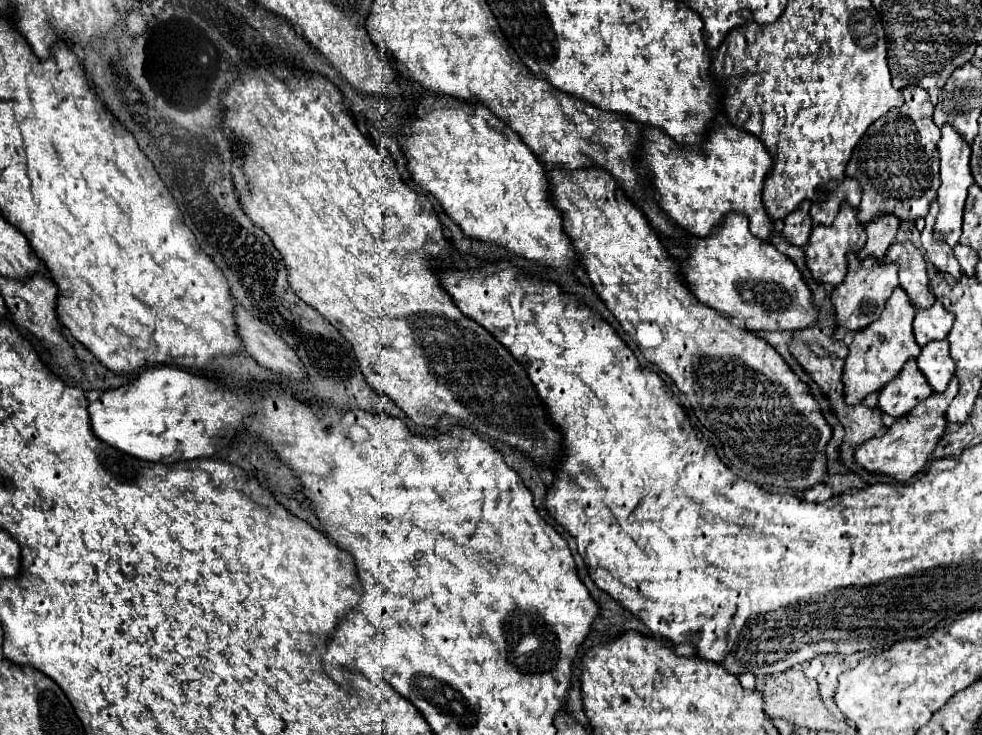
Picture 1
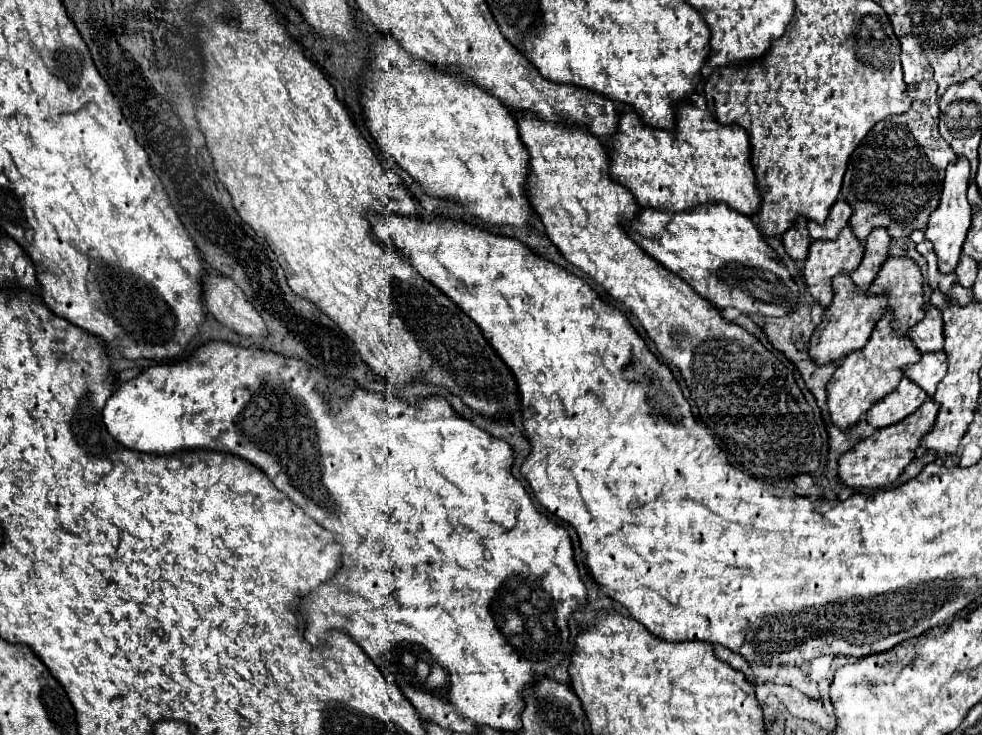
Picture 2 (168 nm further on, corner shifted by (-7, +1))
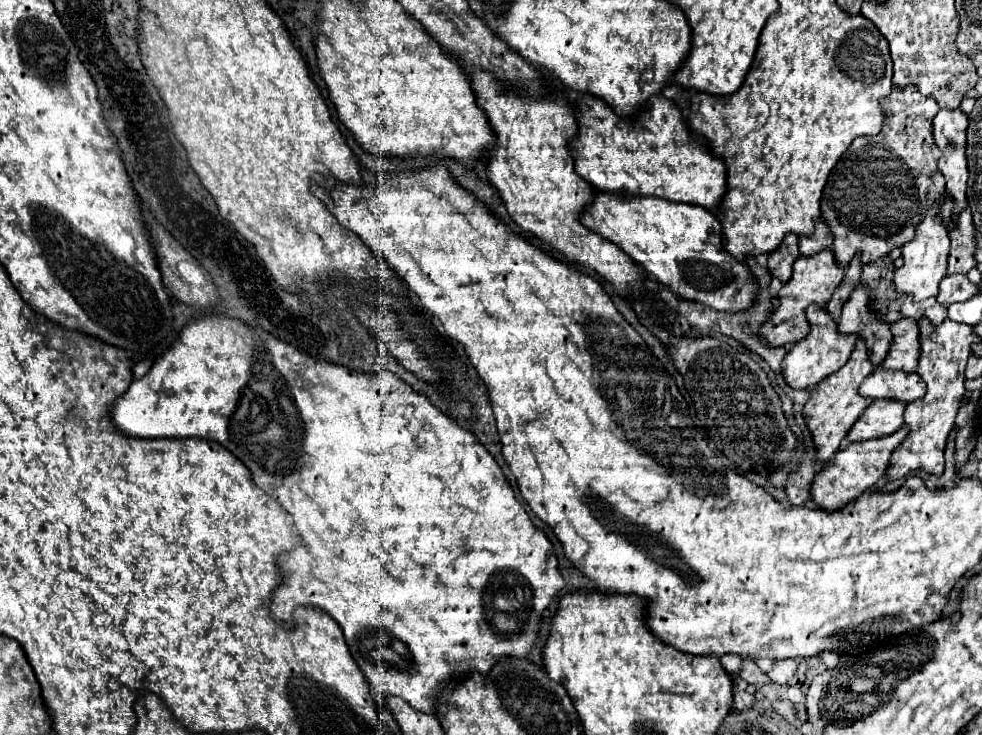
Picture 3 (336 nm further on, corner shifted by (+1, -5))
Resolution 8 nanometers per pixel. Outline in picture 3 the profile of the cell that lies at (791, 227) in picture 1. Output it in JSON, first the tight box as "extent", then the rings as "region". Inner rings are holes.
{"extent":[769,233,799,283],"region":[[[789,233],[785,235],[783,243],[769,253],[769,271],[773,273],[773,277],[781,279],[783,283],[789,281],[791,273],[793,273],[793,263],[799,257],[799,249],[797,249],[797,235]]]}

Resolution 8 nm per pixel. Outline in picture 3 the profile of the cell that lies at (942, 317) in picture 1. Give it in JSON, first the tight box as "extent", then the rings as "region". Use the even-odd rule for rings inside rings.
{"extent":[881,319,921,371],"region":[[[899,319],[893,323],[891,327],[893,331],[893,345],[885,357],[885,361],[881,363],[883,369],[903,369],[903,371],[917,371],[917,363],[919,363],[919,355],[921,355],[921,339],[919,339],[919,323],[915,319]]]}

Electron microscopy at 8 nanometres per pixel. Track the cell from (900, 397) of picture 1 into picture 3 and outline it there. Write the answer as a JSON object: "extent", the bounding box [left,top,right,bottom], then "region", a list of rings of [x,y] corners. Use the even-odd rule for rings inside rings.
{"extent":[847,399,907,441],"region":[[[875,399],[851,427],[847,441],[865,441],[891,435],[903,425],[907,403],[897,399]]]}

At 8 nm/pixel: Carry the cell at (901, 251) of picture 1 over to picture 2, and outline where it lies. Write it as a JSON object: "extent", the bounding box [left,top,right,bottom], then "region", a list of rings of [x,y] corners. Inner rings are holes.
{"extent":[869,257,925,335],"region":[[[889,257],[885,265],[881,267],[879,275],[875,281],[869,285],[869,295],[885,295],[887,297],[887,309],[893,313],[893,331],[897,335],[905,335],[913,325],[917,325],[923,317],[925,311],[921,309],[923,305],[923,277],[921,269],[915,265],[915,261],[907,257]]]}

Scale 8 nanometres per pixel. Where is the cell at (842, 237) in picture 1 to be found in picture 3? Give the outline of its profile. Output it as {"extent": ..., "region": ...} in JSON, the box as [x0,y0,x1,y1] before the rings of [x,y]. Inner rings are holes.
{"extent":[761,249,845,347],"region":[[[823,249],[821,253],[817,253],[813,257],[801,255],[795,261],[793,277],[779,291],[781,305],[773,311],[773,315],[765,321],[765,327],[761,329],[761,341],[771,347],[777,347],[777,345],[793,345],[793,343],[797,343],[797,339],[803,339],[809,333],[809,321],[807,321],[805,309],[811,303],[825,305],[831,299],[833,291],[839,287],[843,277],[845,277],[845,267],[837,263],[831,249]]]}

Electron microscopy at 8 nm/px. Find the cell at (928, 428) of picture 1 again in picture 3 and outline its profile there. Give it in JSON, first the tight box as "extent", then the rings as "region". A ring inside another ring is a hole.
{"extent":[811,425,909,511],"region":[[[903,425],[899,431],[895,431],[893,435],[887,435],[885,439],[857,441],[857,443],[849,443],[843,451],[837,451],[837,455],[813,479],[813,485],[811,485],[813,501],[821,509],[835,511],[835,509],[841,509],[843,505],[847,505],[849,501],[857,499],[863,491],[873,487],[887,473],[893,449],[897,449],[907,435],[909,435],[909,427]]]}

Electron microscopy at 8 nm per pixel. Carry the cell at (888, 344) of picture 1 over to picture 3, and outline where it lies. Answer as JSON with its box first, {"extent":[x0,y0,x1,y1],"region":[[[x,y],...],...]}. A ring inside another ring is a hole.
{"extent":[803,337,877,461],"region":[[[859,337],[857,343],[855,343],[853,353],[849,357],[849,361],[841,369],[831,373],[827,379],[823,379],[811,391],[811,397],[809,397],[809,401],[807,401],[805,409],[803,409],[803,415],[807,415],[807,425],[809,425],[811,433],[813,433],[813,441],[817,445],[817,459],[819,461],[827,461],[827,459],[831,459],[839,451],[839,445],[847,437],[847,433],[853,427],[853,423],[873,403],[873,399],[863,397],[859,393],[859,385],[875,369],[877,369],[877,365],[867,355],[867,343],[865,343],[865,339]]]}

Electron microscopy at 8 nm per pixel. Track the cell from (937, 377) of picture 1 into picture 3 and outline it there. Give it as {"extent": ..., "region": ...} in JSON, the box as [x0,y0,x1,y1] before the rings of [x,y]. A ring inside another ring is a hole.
{"extent":[861,367,927,401],"region":[[[879,367],[873,375],[869,375],[861,383],[861,395],[873,399],[899,399],[899,401],[915,401],[921,399],[927,391],[925,381],[917,373],[905,371],[889,371]]]}

